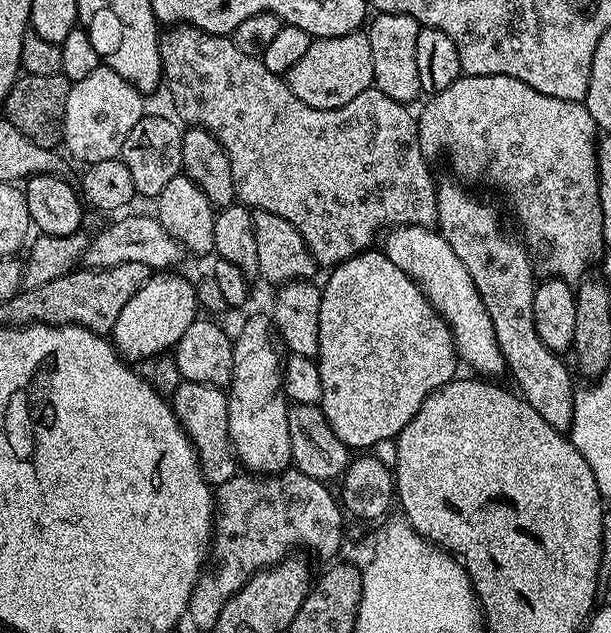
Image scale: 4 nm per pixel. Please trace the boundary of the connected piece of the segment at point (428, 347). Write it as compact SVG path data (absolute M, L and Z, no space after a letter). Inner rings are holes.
M368 250L360 256L354 256L346 260L344 264L336 264L330 269L331 277L327 285L322 285L321 291L321 318L319 319L319 354L317 363L321 374L321 407L333 434L341 438L341 442L351 450L371 450L383 440L395 440L407 423L421 410L425 398L431 392L436 392L441 386L445 386L451 380L456 379L455 364L457 365L457 353L455 340L451 336L451 327L444 322L442 316L435 311L434 306L427 301L423 291L419 289L414 280L410 280L382 251Z

